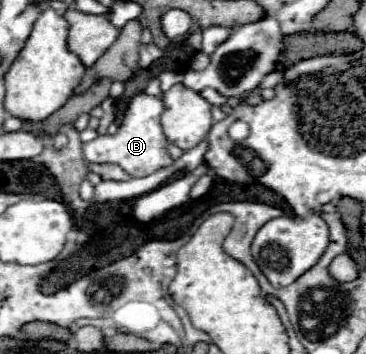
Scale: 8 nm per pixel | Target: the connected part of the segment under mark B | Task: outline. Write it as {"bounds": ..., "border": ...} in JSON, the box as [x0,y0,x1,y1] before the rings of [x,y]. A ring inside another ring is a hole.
{"bounds":[83,93,173,177],"border":[[[145,93],[135,95],[129,103],[129,109],[121,121],[117,135],[103,135],[89,143],[83,143],[83,159],[87,163],[115,163],[123,167],[131,177],[145,177],[161,167],[169,167],[173,159],[165,151],[167,137],[161,129],[161,113],[163,101],[159,97],[151,97]]]}

